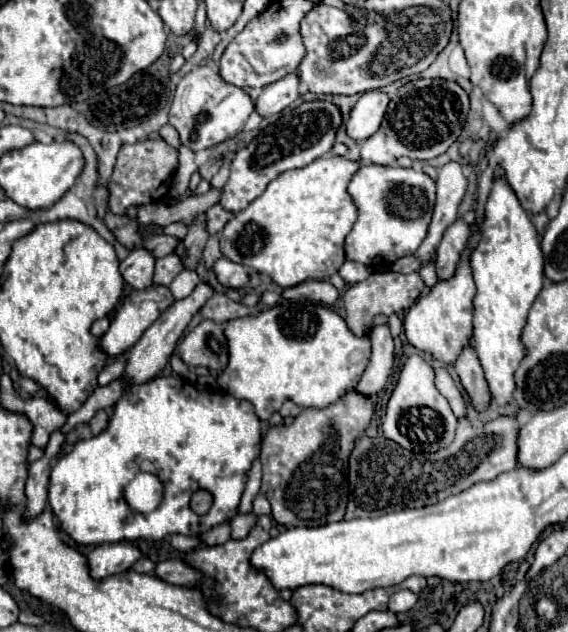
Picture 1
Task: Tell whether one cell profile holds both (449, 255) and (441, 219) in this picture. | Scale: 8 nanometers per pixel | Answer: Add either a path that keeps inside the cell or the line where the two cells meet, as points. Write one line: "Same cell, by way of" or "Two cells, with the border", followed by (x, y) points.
Two cells, with the border (434, 259), (436, 258), (438, 244), (441, 242), (442, 236), (444, 235), (446, 228), (449, 227), (449, 225), (453, 223), (453, 221), (458, 217)

